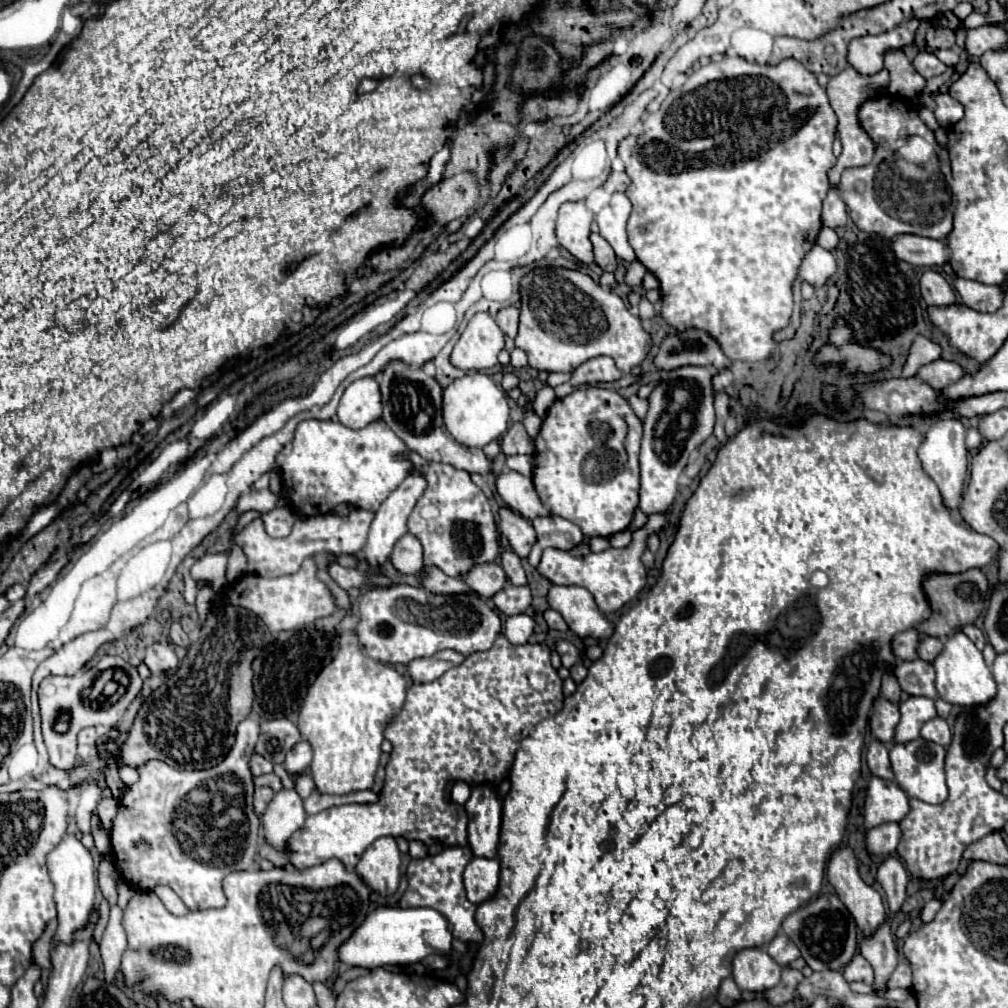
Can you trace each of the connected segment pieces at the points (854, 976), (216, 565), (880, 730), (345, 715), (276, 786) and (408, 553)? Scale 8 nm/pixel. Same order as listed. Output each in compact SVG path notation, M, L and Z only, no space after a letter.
M856 953L854 957L852 957L852 961L844 967L844 979L848 981L848 983L852 983L852 981L864 981L864 983L872 983L874 981L874 971L872 971L872 965L860 955L860 953Z
M224 553L206 554L190 567L190 577L194 581L198 581L198 579L208 581L214 592L220 594L228 584L225 580L226 559L227 556Z
M878 699L874 703L872 715L870 715L870 731L872 737L876 737L882 743L892 743L894 741L894 733L896 733L896 725L898 725L900 713L898 713L898 705L886 701L886 699Z
M348 613L348 615L338 623L338 635L340 635L338 653L336 653L334 661L330 661L330 665L326 665L326 669L320 669L320 673L316 675L314 683L310 685L310 689L308 689L308 693L306 693L306 699L304 699L302 707L300 707L300 717L298 717L298 729L300 729L300 733L302 733L302 739L306 739L306 741L312 745L312 753L314 753L312 765L310 765L310 769L312 769L312 779L314 779L318 791L330 793L330 795L344 795L344 793L352 793L352 791L360 791L360 789L370 789L370 787L372 787L372 783L374 783L374 773L376 773L376 769L378 769L378 761L380 761L380 753L382 753L382 751L380 751L380 745L382 745L382 741L384 741L384 735L382 735L382 733L384 733L384 725L386 725L386 721L388 721L394 713L400 711L400 707L402 707L402 703L404 703L404 697L406 697L406 679L404 679L404 675L398 673L392 665L386 665L386 663L382 663L382 661L376 661L376 659L368 657L368 655L362 651L362 647L360 647L360 643L358 643L358 615L356 615L356 613Z
M268 773L268 775L262 775L262 777L256 777L254 783L260 787L260 785L268 785L270 789L274 791L282 791L284 785L282 785L282 779L276 775L276 773Z
M406 533L392 549L392 565L404 575L416 575L422 569L422 545L416 537Z

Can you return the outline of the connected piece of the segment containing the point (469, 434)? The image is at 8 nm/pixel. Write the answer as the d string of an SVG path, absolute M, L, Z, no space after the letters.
M486 373L464 375L444 389L444 425L450 431L450 435L466 447L486 447L490 441L504 435L508 429L508 413L510 407L506 391L500 389Z

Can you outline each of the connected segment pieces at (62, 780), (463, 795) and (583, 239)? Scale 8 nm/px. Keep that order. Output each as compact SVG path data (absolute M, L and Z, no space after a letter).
M50 767L50 771L48 771L48 775L44 775L42 777L42 781L44 783L48 783L48 785L58 785L58 787L68 787L68 773L66 771L60 771L60 769L54 769L54 767Z
M458 781L452 787L451 800L459 805L464 805L471 795L471 786L463 781Z
M584 201L564 203L560 207L556 221L558 243L584 265L590 265L594 261L592 243L588 239L590 223L592 223L592 213L586 209Z

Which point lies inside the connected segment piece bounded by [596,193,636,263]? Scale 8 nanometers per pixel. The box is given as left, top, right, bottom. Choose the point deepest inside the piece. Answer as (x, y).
(612, 219)

